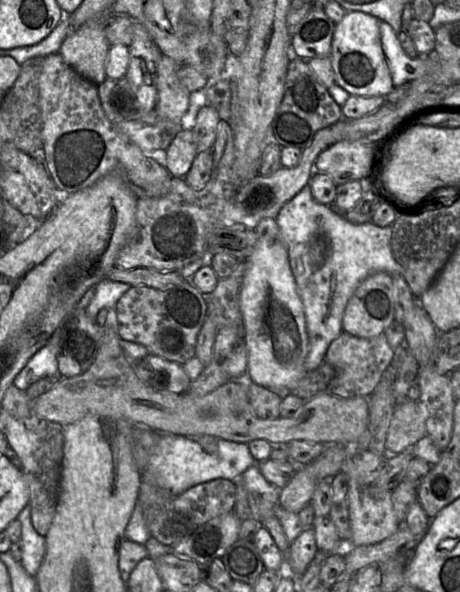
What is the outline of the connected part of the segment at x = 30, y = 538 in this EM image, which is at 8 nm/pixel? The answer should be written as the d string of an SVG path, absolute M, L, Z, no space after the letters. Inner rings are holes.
M28 505L23 508L16 518L20 521L22 526L21 540L22 540L22 560L21 564L25 568L28 574L35 576L40 568L40 565L43 561L45 552L46 552L46 541L45 536L40 535L35 528L33 527L31 521L31 508Z

